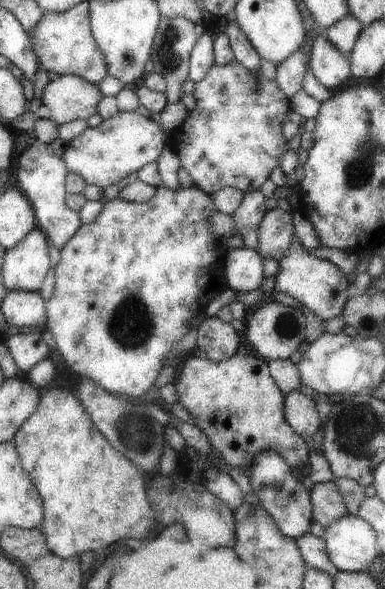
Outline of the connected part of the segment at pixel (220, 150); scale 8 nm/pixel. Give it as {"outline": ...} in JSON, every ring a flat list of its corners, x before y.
{"outline":[[237,61,229,65,213,65,205,79,194,83,195,107,188,111,186,119,171,131,173,149,179,157,180,167,189,173,198,188,213,195,220,189,232,187,239,191,257,191,269,179,271,172,280,165,285,153,285,137,281,123,289,111,289,99,283,95,275,80,269,80,262,72,251,73]]}

